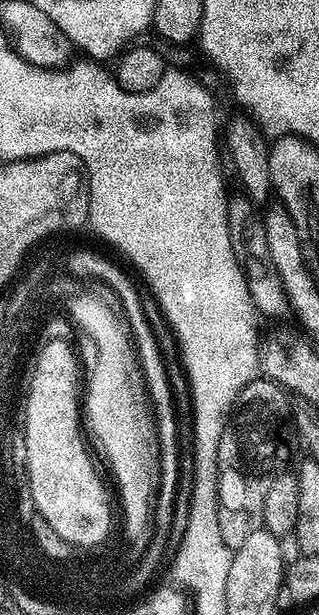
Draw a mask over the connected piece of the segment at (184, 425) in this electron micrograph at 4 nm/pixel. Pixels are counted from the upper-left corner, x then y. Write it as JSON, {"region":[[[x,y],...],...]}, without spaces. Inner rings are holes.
{"region":[[[155,298],[143,300],[146,321],[154,333],[160,346],[160,356],[164,358],[164,368],[168,384],[172,390],[172,405],[176,409],[176,440],[180,446],[178,457],[178,481],[176,482],[176,496],[174,497],[174,513],[170,521],[170,537],[166,537],[166,549],[162,553],[162,564],[171,565],[174,557],[178,557],[178,545],[182,545],[182,533],[186,533],[186,521],[190,517],[190,497],[194,493],[194,441],[192,440],[192,390],[188,384],[188,374],[184,372],[184,360],[180,357],[180,345],[176,342],[176,334],[168,324],[168,318],[160,309]]]}

